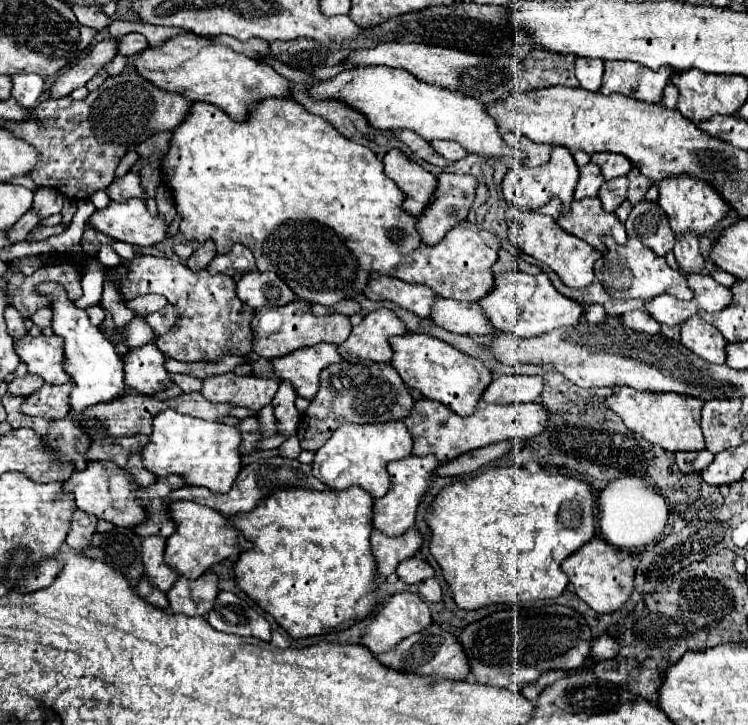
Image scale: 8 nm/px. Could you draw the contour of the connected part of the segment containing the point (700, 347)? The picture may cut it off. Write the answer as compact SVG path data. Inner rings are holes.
M693 315L681 325L681 343L709 363L725 363L725 339L699 315Z

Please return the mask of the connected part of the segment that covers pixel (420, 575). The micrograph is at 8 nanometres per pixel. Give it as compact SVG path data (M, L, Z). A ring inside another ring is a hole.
M409 557L409 559L399 563L397 575L405 583L421 583L421 581L433 577L435 571L433 571L433 567L427 561L423 561L419 557Z

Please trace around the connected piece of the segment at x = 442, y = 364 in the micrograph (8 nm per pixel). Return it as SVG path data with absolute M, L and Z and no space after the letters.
M407 333L401 337L393 337L391 347L393 347L391 365L401 375L405 385L419 389L425 397L443 403L457 415L471 415L483 391L493 381L493 373L485 367L481 359L457 351L445 341L439 341L435 337Z

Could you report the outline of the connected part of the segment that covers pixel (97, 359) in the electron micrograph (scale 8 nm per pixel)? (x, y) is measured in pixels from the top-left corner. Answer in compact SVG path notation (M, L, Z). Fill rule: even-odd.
M41 283L39 291L47 297L51 297L51 309L53 309L53 331L55 335L65 339L65 371L73 379L73 391L69 397L71 415L73 419L89 429L101 429L99 421L93 417L87 417L85 411L91 405L113 401L127 393L125 387L125 373L123 373L123 359L119 357L115 345L95 327L89 323L89 317L83 309L75 307L67 295L65 289L57 283Z

